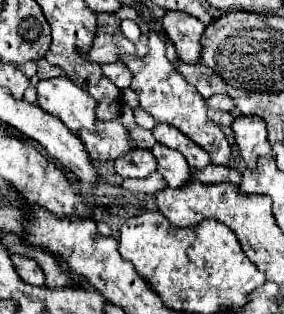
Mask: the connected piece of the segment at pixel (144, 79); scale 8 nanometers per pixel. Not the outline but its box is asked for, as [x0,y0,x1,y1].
[121,34,229,166]

